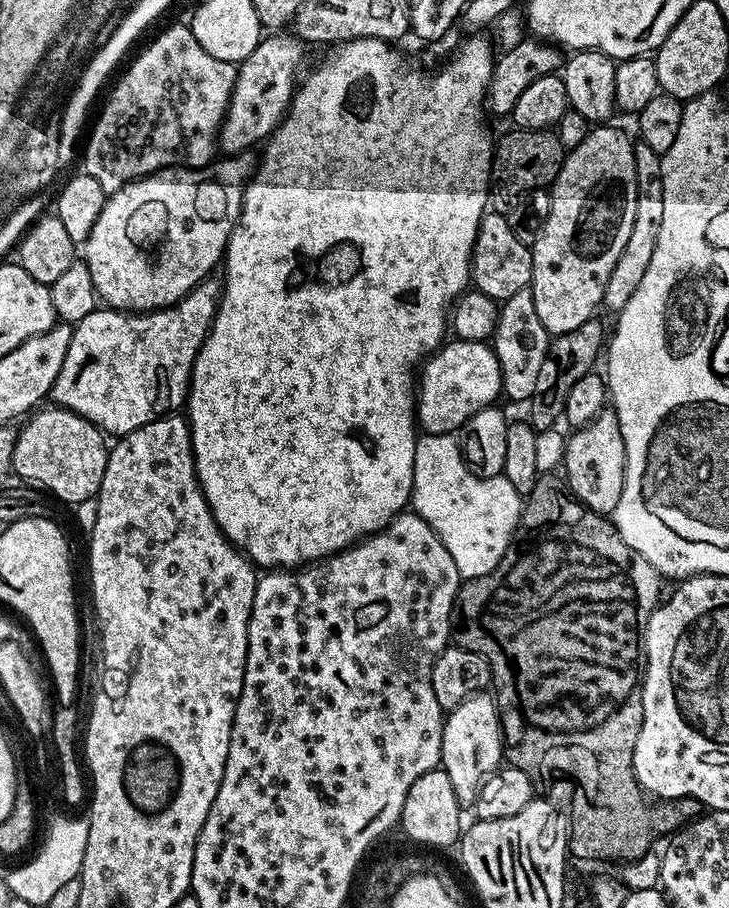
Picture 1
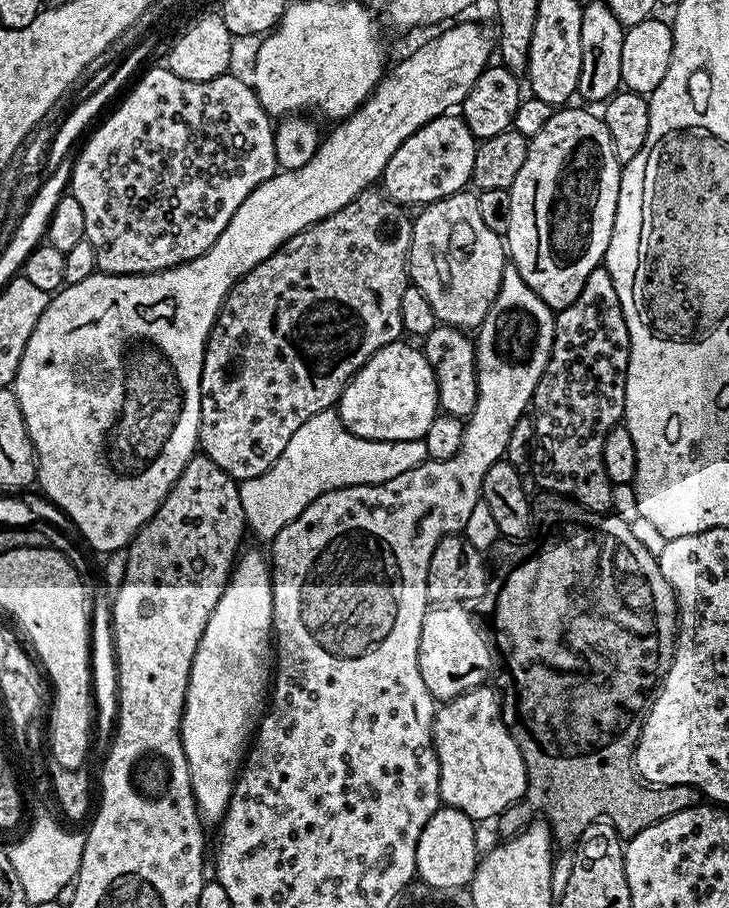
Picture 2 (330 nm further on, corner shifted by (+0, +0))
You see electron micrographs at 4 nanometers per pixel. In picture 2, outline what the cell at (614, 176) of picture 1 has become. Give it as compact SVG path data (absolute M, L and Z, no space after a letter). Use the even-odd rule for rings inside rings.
M564 106L559 110L553 111L552 117L544 123L542 130L538 135L531 137L528 142L528 153L526 162L522 162L522 170L518 170L518 178L514 178L511 188L508 189L510 194L510 230L506 237L506 252L510 257L511 267L522 274L522 282L546 302L553 310L559 310L570 306L578 294L582 294L582 286L586 286L586 278L590 278L590 270L601 267L604 263L604 255L610 246L610 234L614 230L614 214L618 210L618 190L620 189L620 173L622 165L620 160L614 154L614 142L610 142L610 130L606 130L603 119L596 116L587 107L572 108L573 106Z

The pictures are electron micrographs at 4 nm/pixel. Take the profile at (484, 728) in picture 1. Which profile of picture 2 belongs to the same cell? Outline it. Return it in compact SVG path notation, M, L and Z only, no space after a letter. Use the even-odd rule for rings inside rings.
M463 603L441 604L429 607L422 622L422 638L418 642L418 670L422 674L422 682L426 682L426 690L430 690L432 699L437 702L447 702L466 694L470 690L481 687L484 680L494 668L494 652L489 641L476 629L472 616Z

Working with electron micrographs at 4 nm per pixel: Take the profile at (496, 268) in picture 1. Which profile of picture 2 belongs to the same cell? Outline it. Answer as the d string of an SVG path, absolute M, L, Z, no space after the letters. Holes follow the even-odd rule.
M463 190L453 196L447 196L433 204L425 204L415 213L412 221L412 237L408 251L408 279L422 294L426 294L426 302L430 302L430 310L434 310L440 324L448 324L452 328L475 330L486 318L490 306L500 289L502 274L506 267L506 244L494 230L482 222L482 214L478 214L478 195L475 191Z

